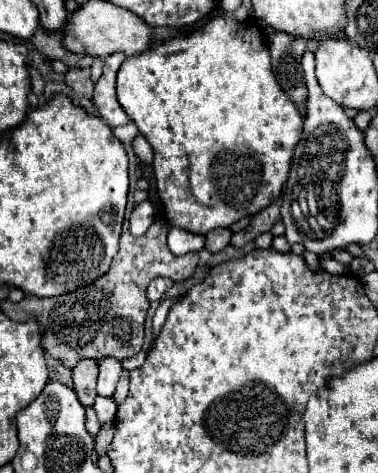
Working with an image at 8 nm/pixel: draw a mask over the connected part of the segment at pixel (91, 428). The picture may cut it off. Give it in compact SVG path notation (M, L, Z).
M87 408L87 420L85 420L85 426L87 426L87 432L89 432L91 436L97 436L97 432L99 432L99 428L101 428L101 422L97 420L97 414L95 414L93 408Z

